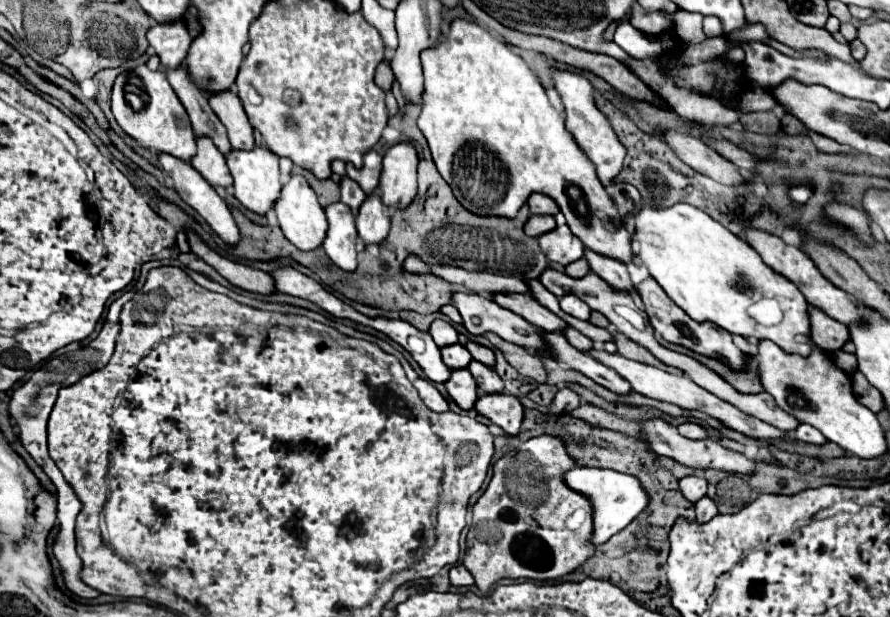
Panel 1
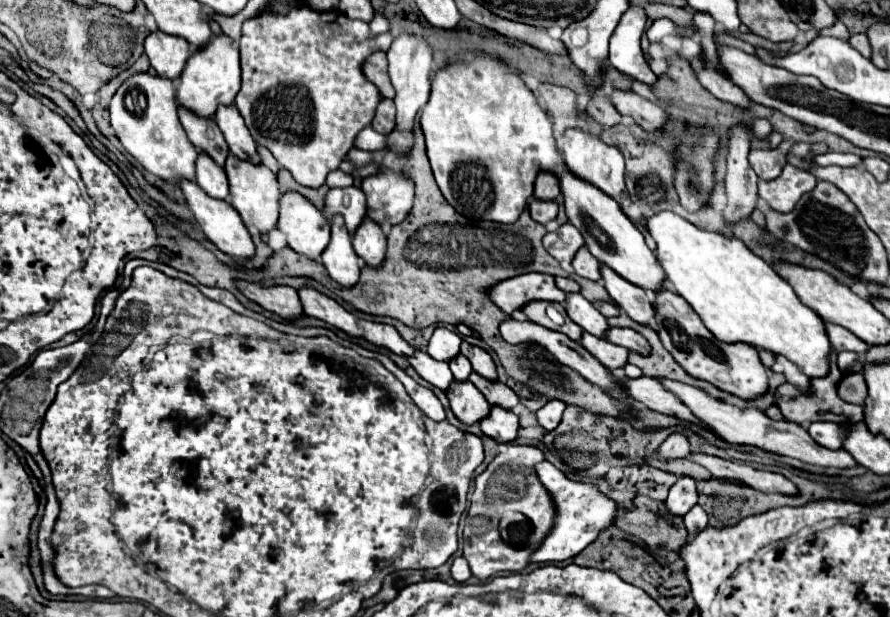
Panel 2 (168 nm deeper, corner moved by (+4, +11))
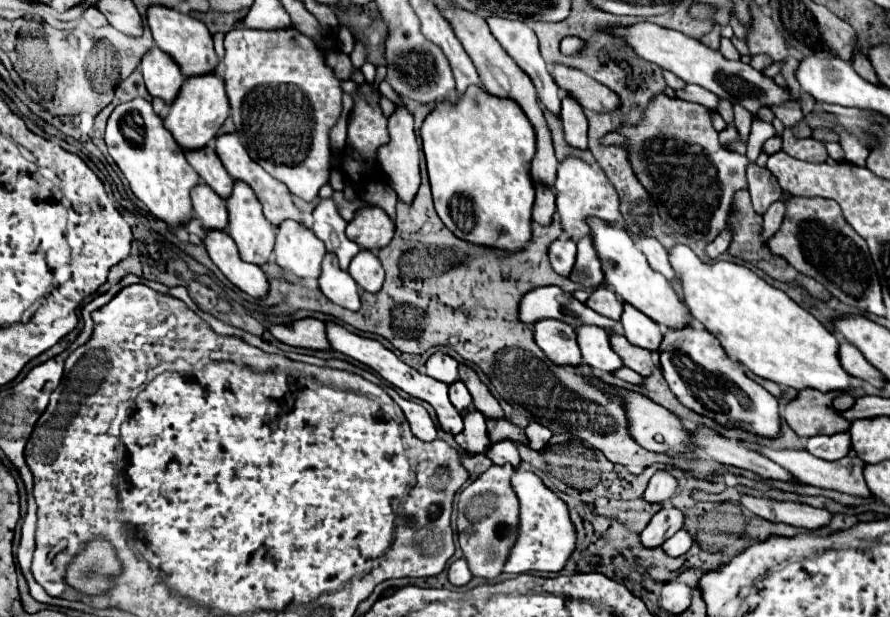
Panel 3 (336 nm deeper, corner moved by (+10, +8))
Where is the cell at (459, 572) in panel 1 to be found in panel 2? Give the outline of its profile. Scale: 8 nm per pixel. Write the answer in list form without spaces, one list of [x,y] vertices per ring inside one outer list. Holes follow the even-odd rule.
[[[455,558],[455,560],[453,560],[451,576],[453,576],[457,582],[461,582],[461,584],[471,578],[471,568],[469,568],[469,564],[467,564],[465,558]]]

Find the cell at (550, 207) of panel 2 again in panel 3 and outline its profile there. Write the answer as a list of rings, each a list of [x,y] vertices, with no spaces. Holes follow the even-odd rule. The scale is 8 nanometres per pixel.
[[[537,185],[533,221],[539,225],[549,225],[553,221],[553,213],[555,213],[555,193],[545,185]]]

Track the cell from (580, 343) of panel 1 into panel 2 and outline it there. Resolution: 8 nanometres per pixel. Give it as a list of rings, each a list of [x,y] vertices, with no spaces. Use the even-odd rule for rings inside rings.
[[[583,334],[581,344],[609,370],[617,370],[617,368],[625,368],[627,364],[627,356],[629,350],[611,344],[611,342],[597,342],[597,338],[589,338],[589,334]]]

